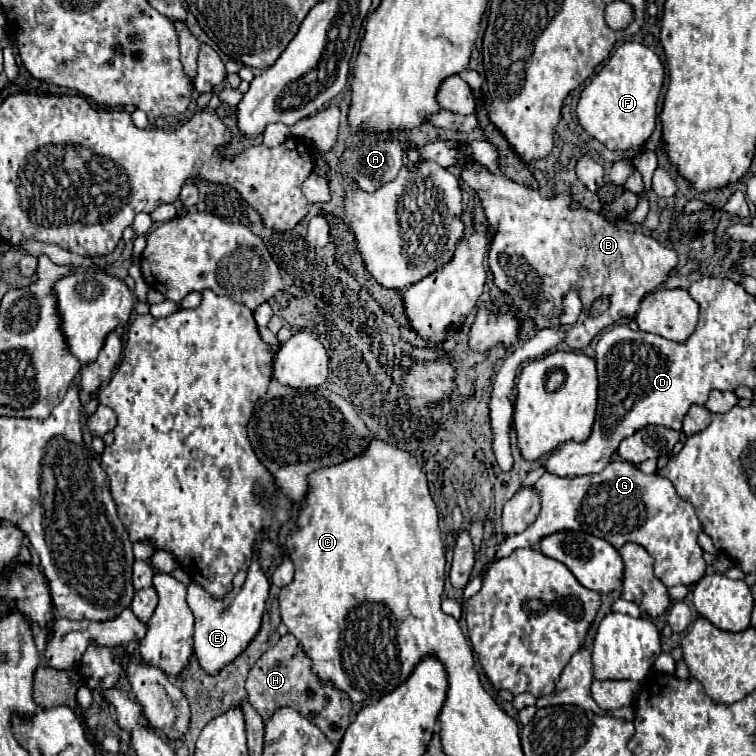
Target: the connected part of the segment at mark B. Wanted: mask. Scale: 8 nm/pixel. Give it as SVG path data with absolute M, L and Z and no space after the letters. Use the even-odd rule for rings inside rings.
M464 165L460 175L480 197L488 225L492 227L488 265L494 273L494 283L500 291L510 293L518 313L544 329L556 321L566 291L574 285L580 289L584 307L564 339L570 349L582 349L604 327L624 317L634 317L642 297L662 285L670 269L678 263L672 249L662 247L656 239L626 223L606 221L588 209L570 211L568 203L572 197L568 191L544 199L538 191L508 177L492 177L480 165ZM598 297L610 297L610 307L606 313L592 317L588 309Z

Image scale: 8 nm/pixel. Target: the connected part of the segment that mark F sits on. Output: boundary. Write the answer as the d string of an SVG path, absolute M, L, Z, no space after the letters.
M622 43L610 61L592 77L580 93L576 115L580 125L612 151L640 147L656 127L656 101L664 81L660 57L642 43Z

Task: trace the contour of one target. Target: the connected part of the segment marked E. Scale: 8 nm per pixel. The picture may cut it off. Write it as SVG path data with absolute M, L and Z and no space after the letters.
M254 559L248 569L248 579L242 587L234 587L224 599L214 599L210 593L200 589L200 585L188 585L188 607L194 613L194 655L200 667L208 675L218 675L220 669L232 663L256 637L260 631L266 597L268 597L268 577L260 571L258 561Z

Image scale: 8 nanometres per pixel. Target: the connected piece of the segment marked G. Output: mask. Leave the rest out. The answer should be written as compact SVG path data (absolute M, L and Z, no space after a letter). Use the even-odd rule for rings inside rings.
M612 461L602 473L582 477L558 477L544 473L536 489L542 497L542 511L538 519L522 533L506 537L496 559L508 557L518 547L536 547L540 537L556 531L586 531L604 537L616 549L622 543L638 543L654 557L654 575L666 585L694 585L706 571L702 547L698 545L700 521L692 503L682 499L674 485L660 475L644 475L628 461Z

